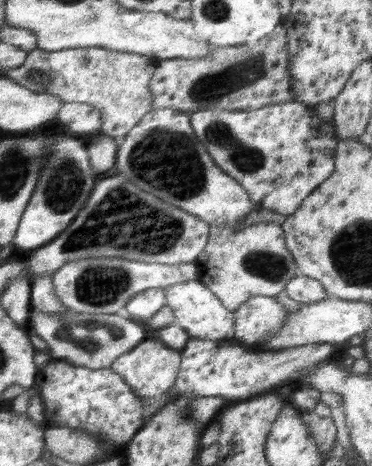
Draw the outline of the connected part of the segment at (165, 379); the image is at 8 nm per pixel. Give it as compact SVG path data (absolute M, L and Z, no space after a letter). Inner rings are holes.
M147 339L147 341L143 341L143 343L137 345L131 351L127 351L121 357L115 359L110 368L115 373L122 375L124 381L131 385L132 391L142 401L144 421L146 423L156 415L160 408L163 408L170 401L169 398L165 398L166 393L174 387L182 363L183 354L180 350L175 350L161 341Z

